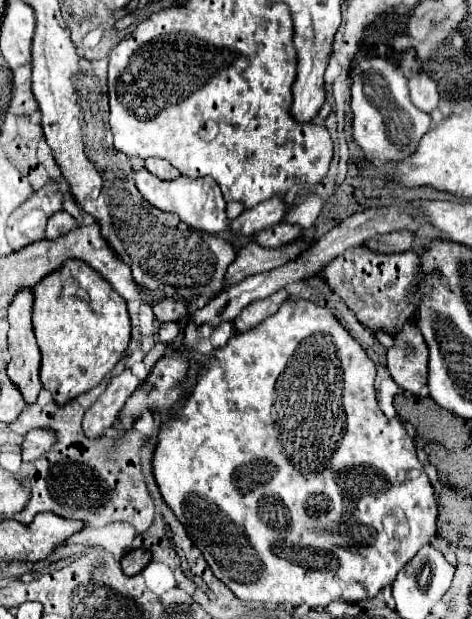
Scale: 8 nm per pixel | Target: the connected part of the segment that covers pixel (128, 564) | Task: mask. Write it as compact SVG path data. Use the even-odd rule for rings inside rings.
M133 549L127 555L123 555L121 567L125 575L137 575L147 567L149 561L151 561L151 553L147 549Z

